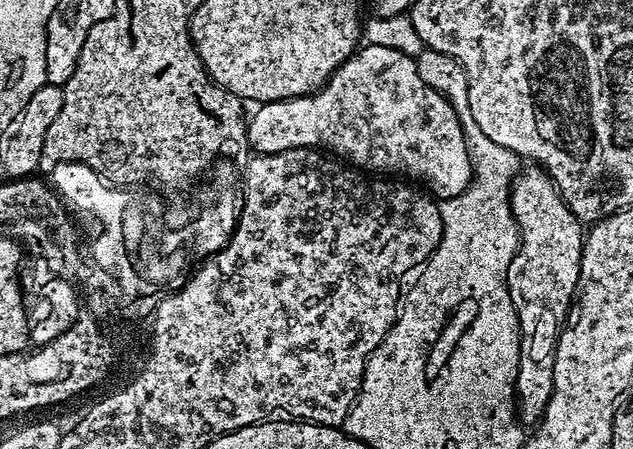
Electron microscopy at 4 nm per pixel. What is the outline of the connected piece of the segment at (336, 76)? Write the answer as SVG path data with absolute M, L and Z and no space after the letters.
M382 45L361 46L356 54L349 57L328 78L328 82L320 90L314 91L310 95L299 95L293 99L279 99L273 103L262 103L255 110L256 112L253 115L251 112L246 126L248 128L248 147L258 155L273 155L274 153L282 153L286 149L294 149L295 147L310 147L313 149L340 147L342 154L349 155L353 159L353 161L351 160L353 164L364 165L360 163L375 163L376 166L384 170L381 172L396 173L392 171L403 171L404 174L409 175L409 177L406 176L409 180L421 179L422 182L429 183L433 191L431 191L431 194L440 201L449 199L450 197L458 197L458 193L466 190L468 184L472 181L472 162L468 159L468 138L464 136L464 130L458 121L458 113L452 108L446 96L441 95L439 91L434 90L430 85L426 85L426 81L422 81L422 77L416 72L415 58L406 53L398 53L398 49L382 49Z

